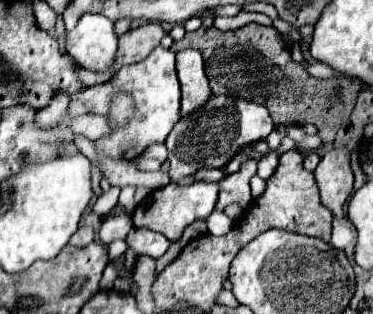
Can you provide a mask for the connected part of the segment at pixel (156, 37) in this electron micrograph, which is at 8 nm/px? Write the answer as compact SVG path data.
M146 23L120 35L118 61L112 71L118 71L122 65L130 65L146 59L148 53L160 45L162 37L164 37L164 29L160 27L160 23Z

